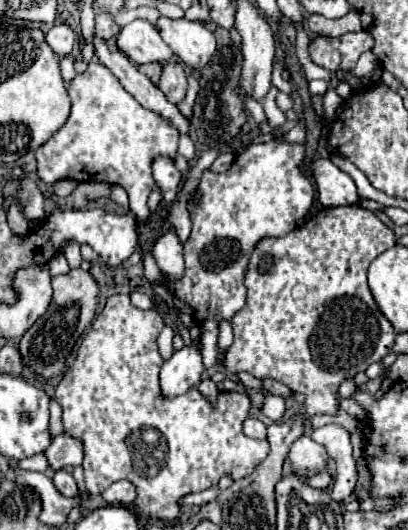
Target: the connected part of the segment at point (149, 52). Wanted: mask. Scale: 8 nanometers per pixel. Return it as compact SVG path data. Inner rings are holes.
M134 20L122 28L118 34L118 48L128 54L132 62L150 64L150 62L172 62L172 48L160 38L160 32L148 20Z

